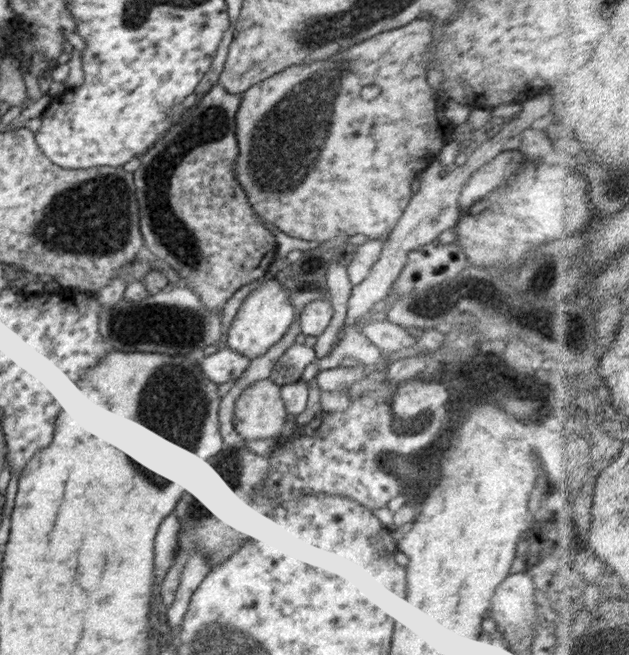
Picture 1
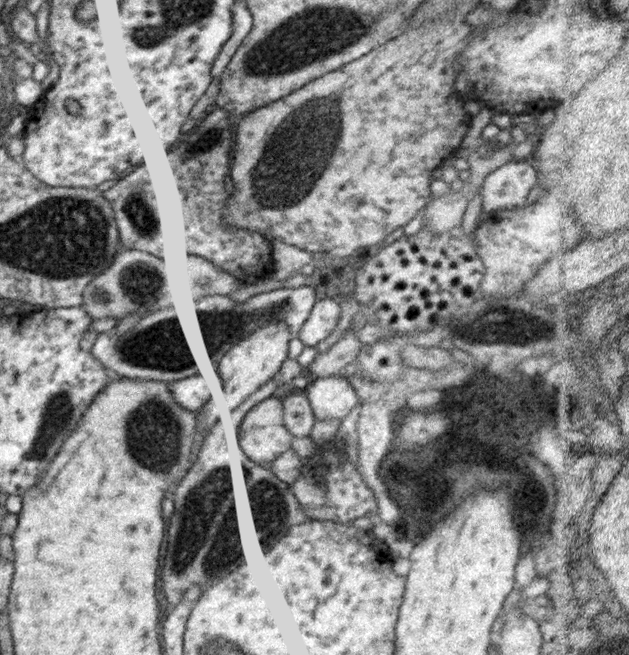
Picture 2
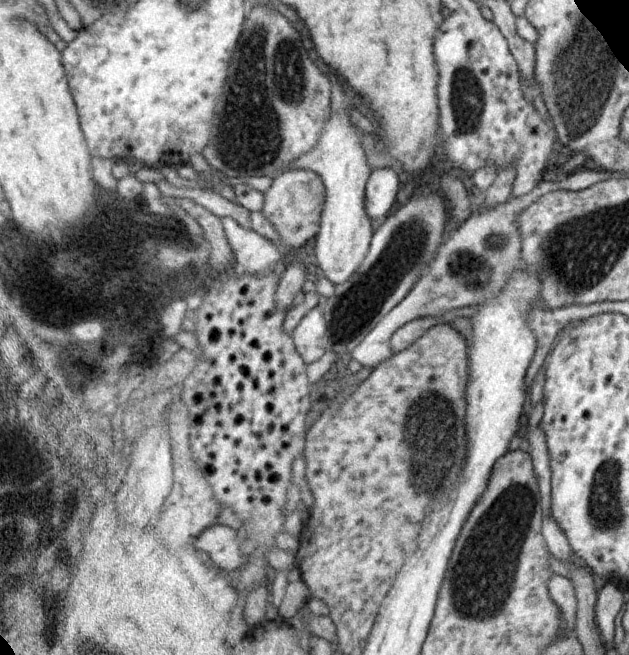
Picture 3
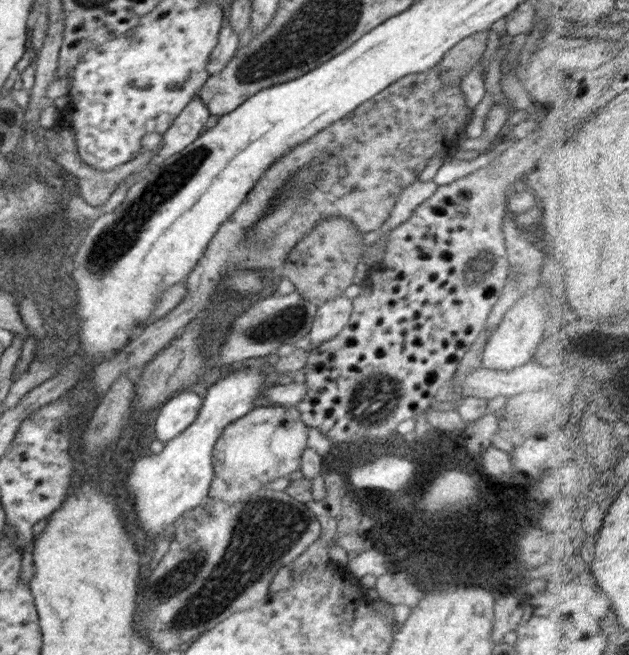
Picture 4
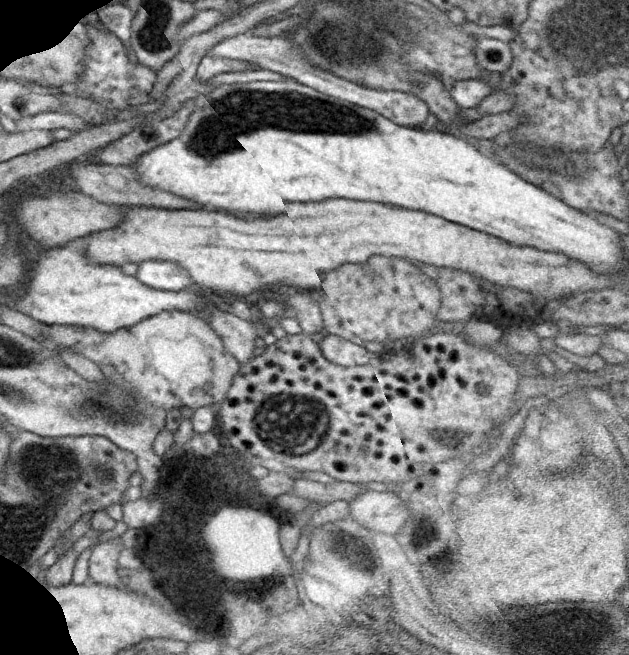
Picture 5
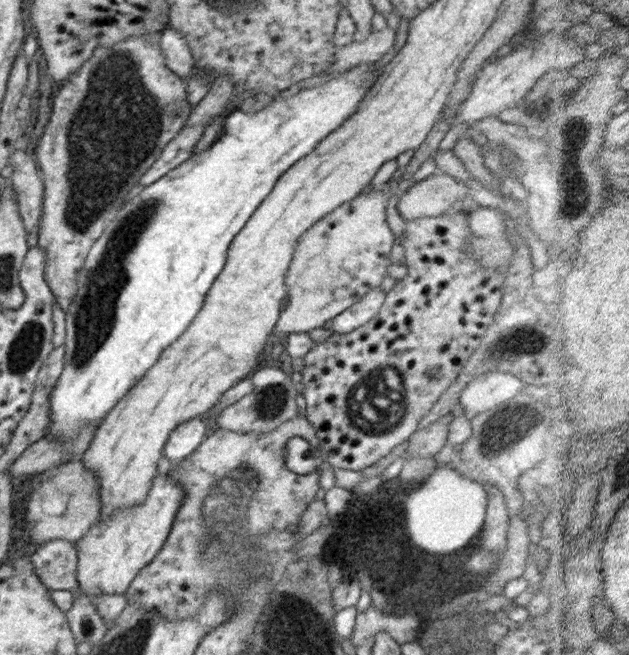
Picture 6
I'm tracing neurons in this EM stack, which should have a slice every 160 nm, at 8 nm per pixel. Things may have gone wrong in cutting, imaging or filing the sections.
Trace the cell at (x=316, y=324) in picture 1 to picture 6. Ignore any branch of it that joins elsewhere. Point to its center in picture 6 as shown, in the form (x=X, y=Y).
(x=359, y=315)

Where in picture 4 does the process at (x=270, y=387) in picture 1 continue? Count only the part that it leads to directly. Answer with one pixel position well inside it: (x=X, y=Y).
(x=266, y=445)

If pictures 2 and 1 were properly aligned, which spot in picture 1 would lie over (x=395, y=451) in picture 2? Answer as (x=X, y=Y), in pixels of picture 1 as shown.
(x=395, y=444)

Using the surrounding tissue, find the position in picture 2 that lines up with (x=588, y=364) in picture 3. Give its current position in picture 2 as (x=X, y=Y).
(x=101, y=146)

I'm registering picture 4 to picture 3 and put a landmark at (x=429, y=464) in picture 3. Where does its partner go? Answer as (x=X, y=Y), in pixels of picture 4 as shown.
(x=297, y=150)

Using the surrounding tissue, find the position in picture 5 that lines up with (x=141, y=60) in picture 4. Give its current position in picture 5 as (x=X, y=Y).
(x=441, y=31)

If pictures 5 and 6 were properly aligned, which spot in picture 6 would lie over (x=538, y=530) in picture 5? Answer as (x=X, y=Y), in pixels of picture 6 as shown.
(x=613, y=249)

